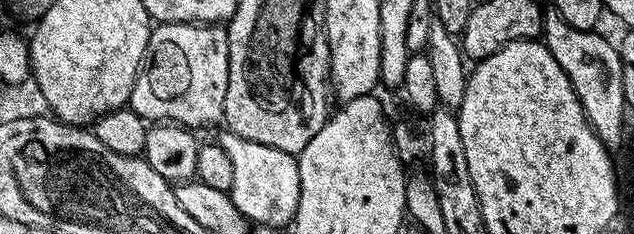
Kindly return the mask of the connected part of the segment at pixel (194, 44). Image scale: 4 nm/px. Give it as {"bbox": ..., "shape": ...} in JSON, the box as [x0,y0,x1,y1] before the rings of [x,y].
{"bbox":[127,24,227,136],"shape":[[[168,24],[154,29],[147,40],[135,84],[131,88],[127,112],[135,120],[150,128],[176,128],[190,136],[202,136],[205,132],[220,127],[223,92],[227,88],[227,60],[225,43],[216,33],[194,30],[192,26]]]}

